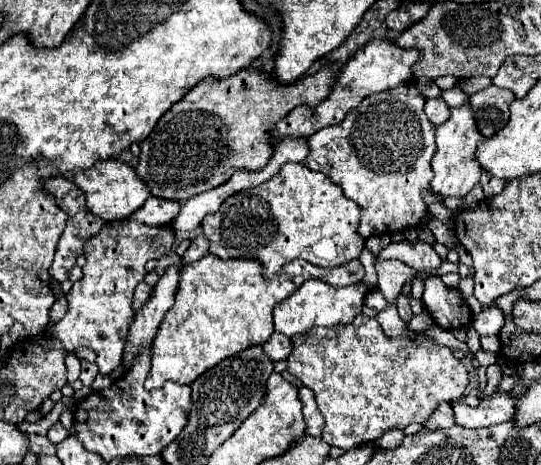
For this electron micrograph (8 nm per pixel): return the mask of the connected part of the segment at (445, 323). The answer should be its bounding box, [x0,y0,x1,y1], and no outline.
[421,278,471,330]

